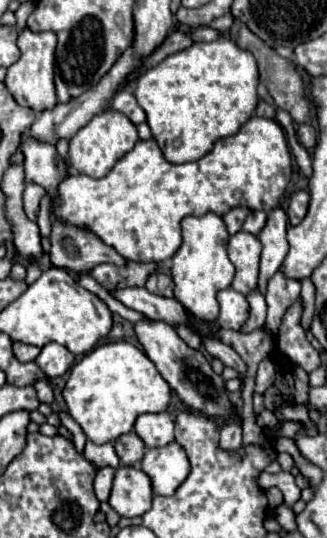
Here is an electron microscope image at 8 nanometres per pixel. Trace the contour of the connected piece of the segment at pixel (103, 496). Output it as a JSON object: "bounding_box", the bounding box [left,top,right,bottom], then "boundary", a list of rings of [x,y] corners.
{"bounding_box":[93,467,113,501],"boundary":[[[103,467],[97,471],[97,477],[95,477],[95,483],[93,483],[93,489],[95,489],[95,495],[99,501],[107,501],[109,499],[109,493],[111,493],[111,485],[113,485],[113,467]]]}

